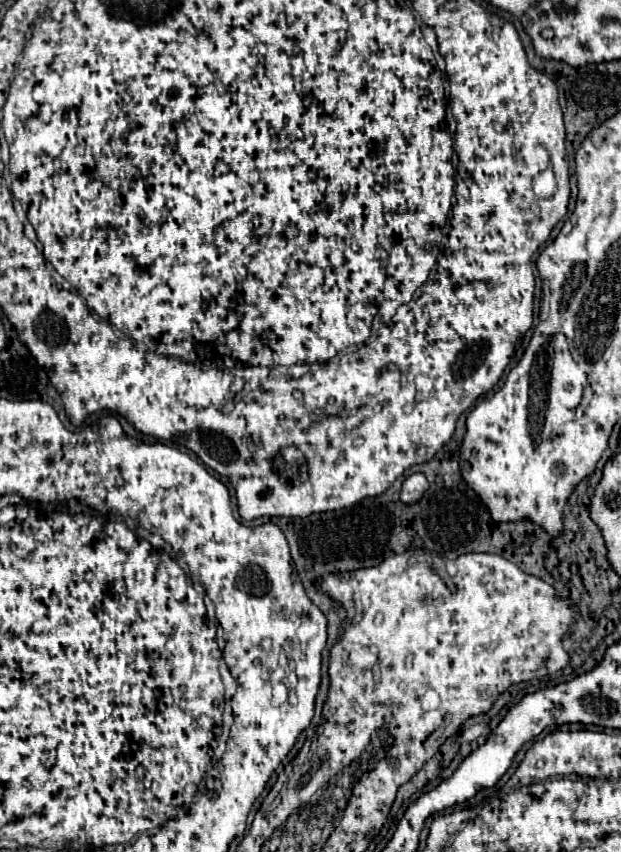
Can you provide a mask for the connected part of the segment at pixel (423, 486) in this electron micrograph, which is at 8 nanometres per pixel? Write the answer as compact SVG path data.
M410 474L404 484L402 484L402 492L400 492L400 500L410 504L410 502L418 502L424 492L428 490L428 480L424 474Z

